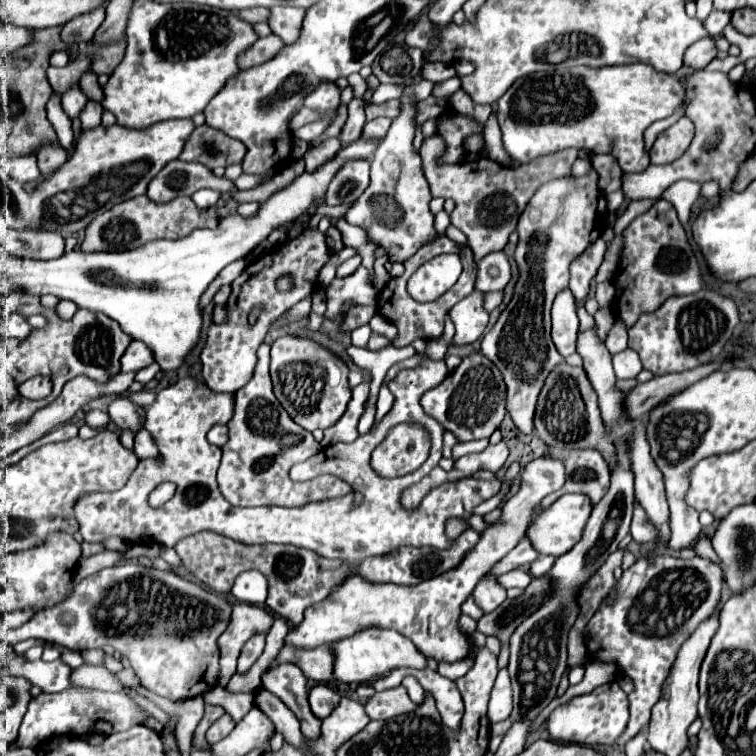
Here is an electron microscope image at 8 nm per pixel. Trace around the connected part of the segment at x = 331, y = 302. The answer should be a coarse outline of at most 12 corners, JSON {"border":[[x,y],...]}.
{"border":[[360,266],[326,288],[328,318],[340,318],[352,302],[376,305],[378,291]]}

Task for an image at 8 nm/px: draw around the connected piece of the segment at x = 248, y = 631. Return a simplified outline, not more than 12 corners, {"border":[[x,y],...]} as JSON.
{"border":[[234,604],[218,640],[218,684],[236,673],[244,644],[268,634],[274,616],[264,608]]}

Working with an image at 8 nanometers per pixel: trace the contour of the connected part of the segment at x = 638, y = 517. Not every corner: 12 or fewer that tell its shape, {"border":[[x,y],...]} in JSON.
{"border":[[634,508],[630,534],[636,542],[656,540],[642,508]]}

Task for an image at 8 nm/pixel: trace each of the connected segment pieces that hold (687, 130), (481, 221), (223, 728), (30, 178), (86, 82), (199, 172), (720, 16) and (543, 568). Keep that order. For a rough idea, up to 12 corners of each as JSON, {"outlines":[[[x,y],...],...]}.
{"outlines":[[[682,120],[664,130],[650,150],[652,164],[672,164],[688,150],[694,126]],[[440,134],[420,146],[432,196],[474,260],[504,250],[534,192],[572,176],[578,148],[506,168],[490,158],[438,164]],[[228,714],[208,728],[208,744],[216,744],[232,732],[234,720]],[[34,156],[12,158],[10,176],[20,184],[36,182]],[[94,72],[80,80],[80,90],[88,100],[102,102],[104,92]],[[172,160],[148,184],[148,198],[166,204],[234,182],[198,162]],[[728,12],[710,14],[710,36],[720,36],[728,26]],[[540,556],[530,566],[534,578],[546,576],[552,568],[552,556]]]}

